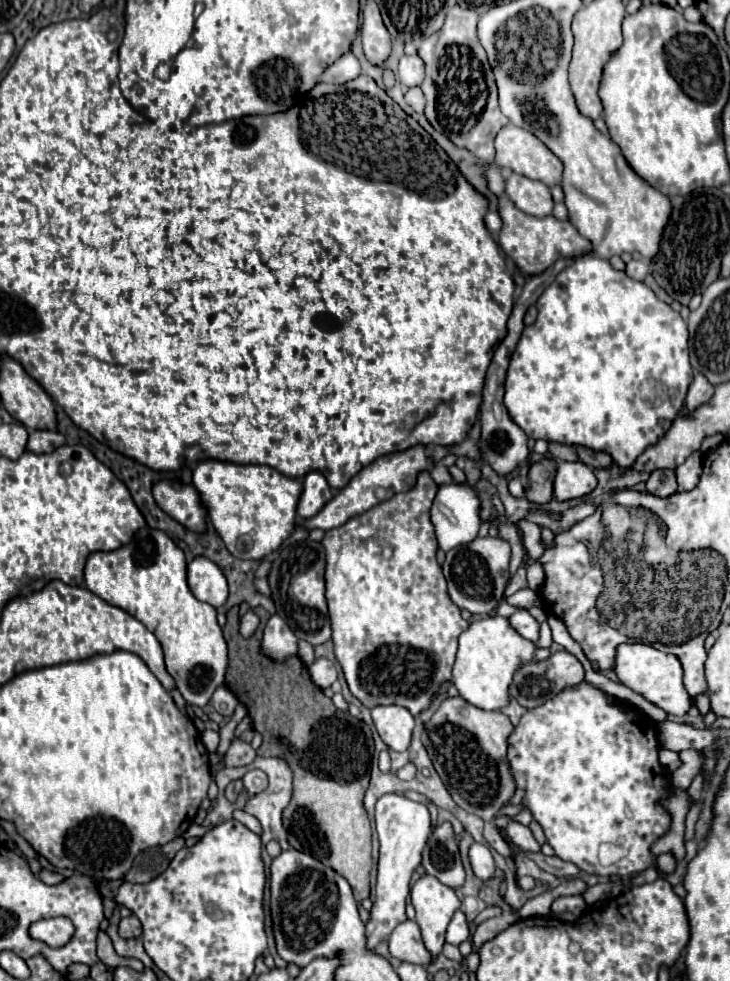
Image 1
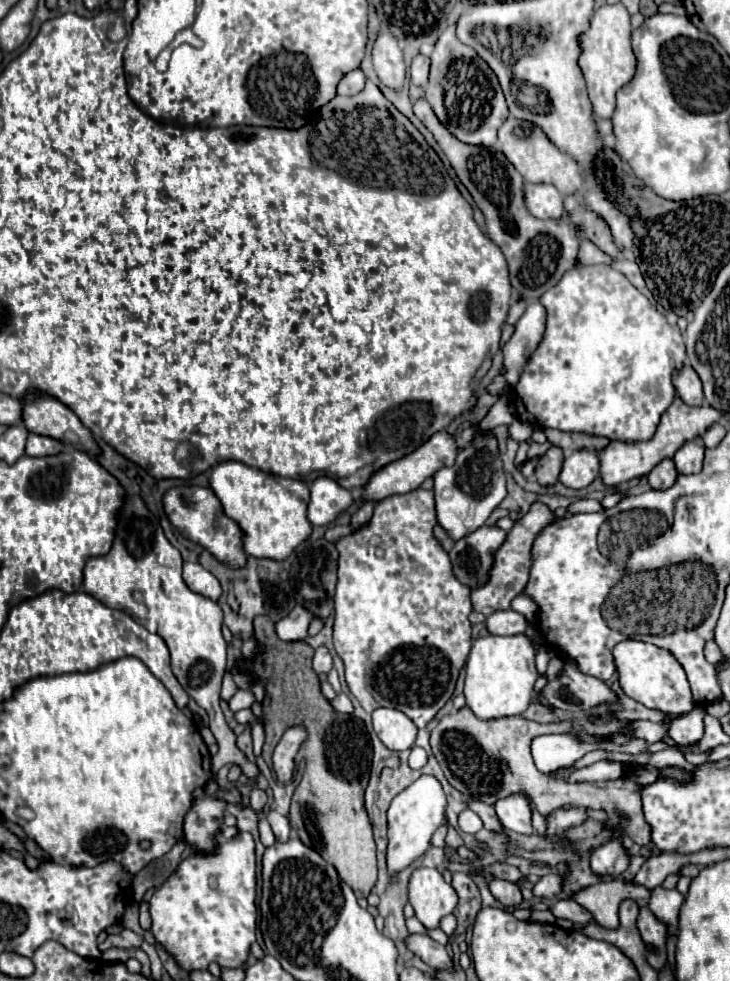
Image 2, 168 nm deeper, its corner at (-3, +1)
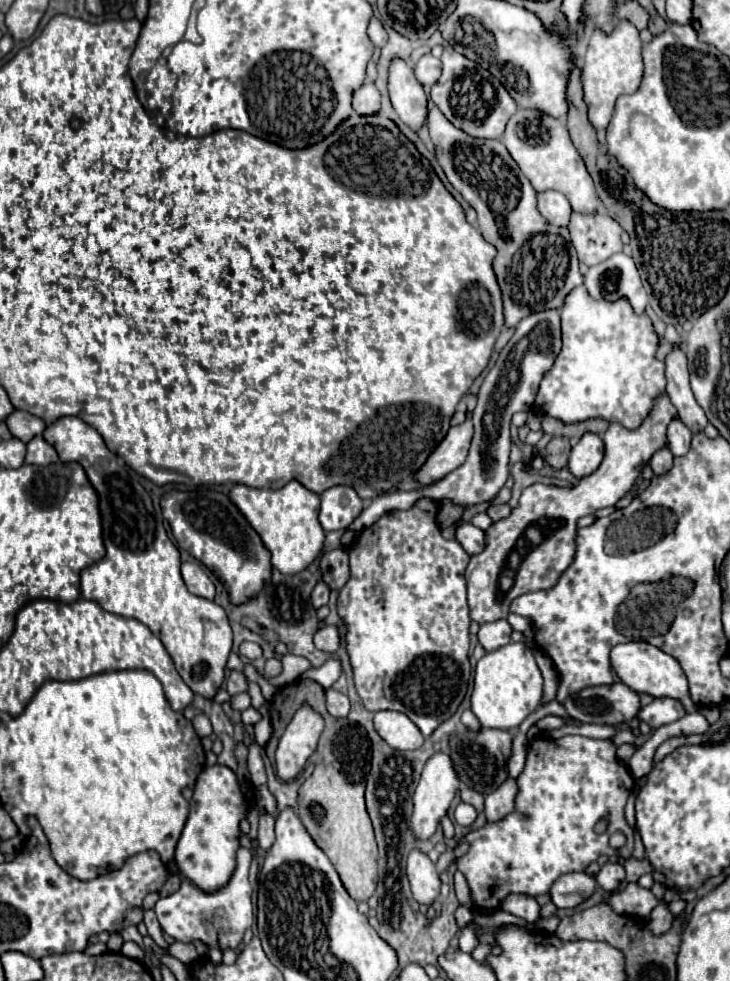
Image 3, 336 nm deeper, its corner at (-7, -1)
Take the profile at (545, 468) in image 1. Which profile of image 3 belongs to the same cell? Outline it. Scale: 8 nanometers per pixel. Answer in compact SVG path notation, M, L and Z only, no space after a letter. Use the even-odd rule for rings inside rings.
M553 436L551 442L545 448L545 462L551 464L553 468L563 468L567 466L567 458L571 452L571 440L563 438L563 436Z

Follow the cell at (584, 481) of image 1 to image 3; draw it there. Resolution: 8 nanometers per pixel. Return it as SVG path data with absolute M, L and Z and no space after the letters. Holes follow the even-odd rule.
M587 432L587 436L581 436L571 450L569 456L569 470L575 478L583 478L593 474L603 460L603 438L595 436L593 432Z

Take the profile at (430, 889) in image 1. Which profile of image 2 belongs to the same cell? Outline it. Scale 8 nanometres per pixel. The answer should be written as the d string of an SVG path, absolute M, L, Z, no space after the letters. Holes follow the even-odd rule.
M417 868L409 880L409 902L415 908L417 920L427 930L435 930L441 918L455 910L459 898L437 868Z

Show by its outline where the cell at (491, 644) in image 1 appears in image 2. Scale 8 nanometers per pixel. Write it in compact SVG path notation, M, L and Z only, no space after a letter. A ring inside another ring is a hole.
M485 634L473 642L465 664L465 674L467 674L465 698L467 698L467 706L481 720L517 716L529 706L533 684L537 680L537 668L535 668L537 642L539 636L529 638L527 634L515 634L515 636Z

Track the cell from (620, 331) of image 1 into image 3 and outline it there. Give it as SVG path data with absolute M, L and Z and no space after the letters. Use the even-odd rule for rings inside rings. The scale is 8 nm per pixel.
M585 286L575 288L565 298L559 314L563 348L553 368L545 374L533 408L567 424L583 422L589 418L605 418L607 422L619 422L625 428L637 428L651 412L655 396L665 392L665 364L655 358L655 352L659 348L659 336L655 334L649 316L637 316L627 300L595 300L587 294Z

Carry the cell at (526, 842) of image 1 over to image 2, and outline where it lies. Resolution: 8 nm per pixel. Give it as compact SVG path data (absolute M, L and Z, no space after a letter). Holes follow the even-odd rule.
M509 796L503 798L495 804L497 816L501 820L501 824L517 834L525 834L525 836L533 836L533 824L531 824L531 806L527 802L525 796Z

